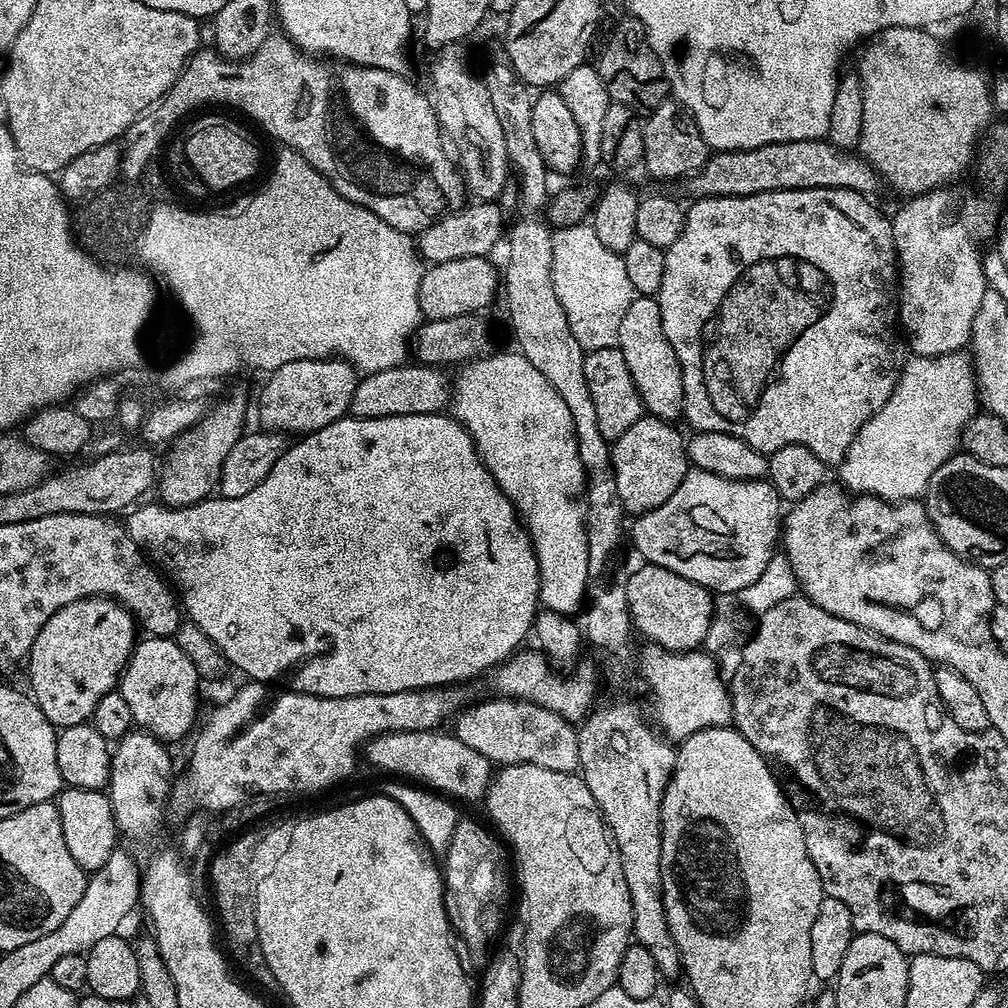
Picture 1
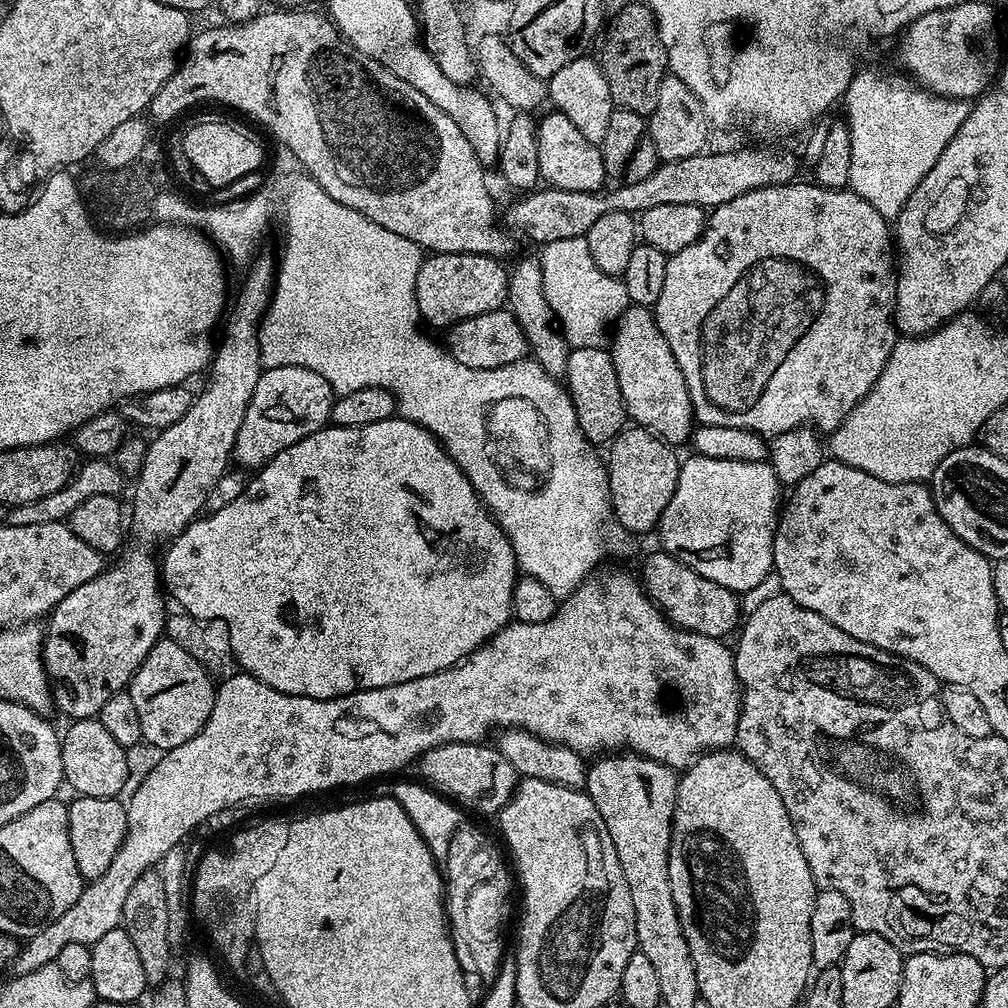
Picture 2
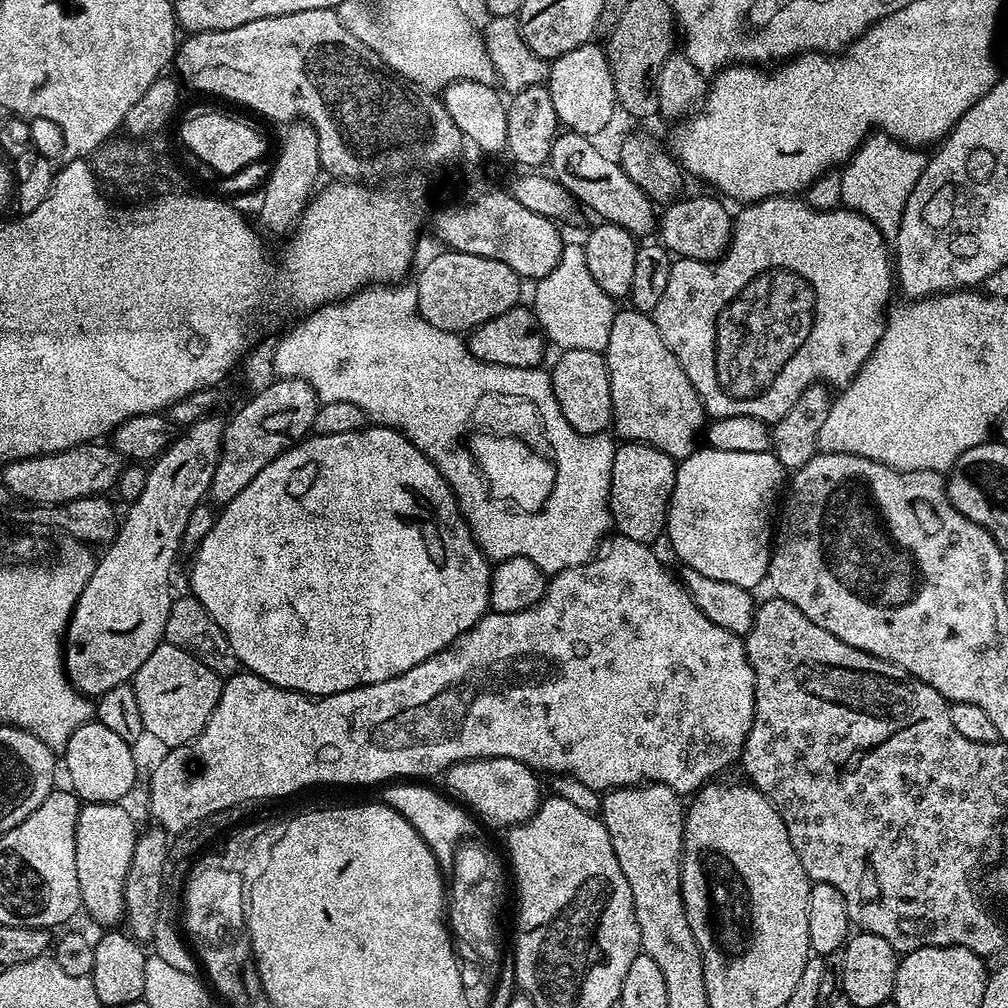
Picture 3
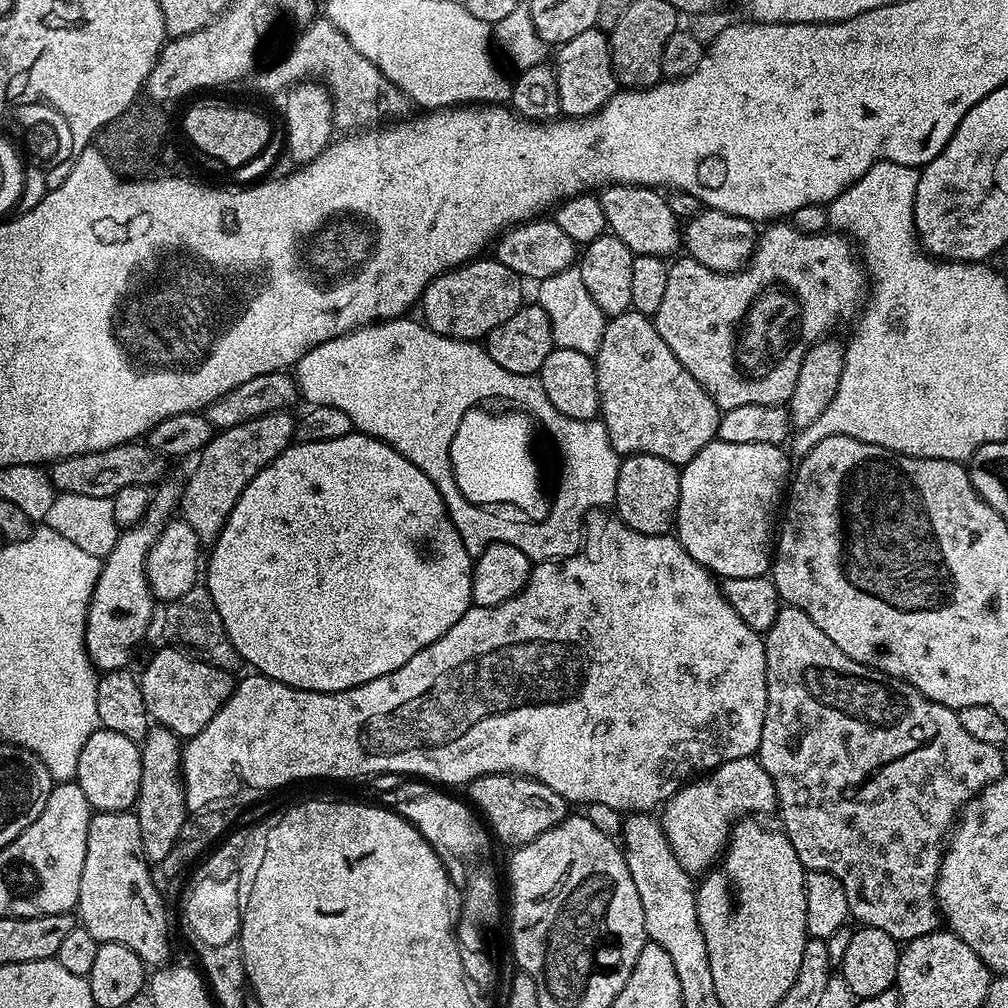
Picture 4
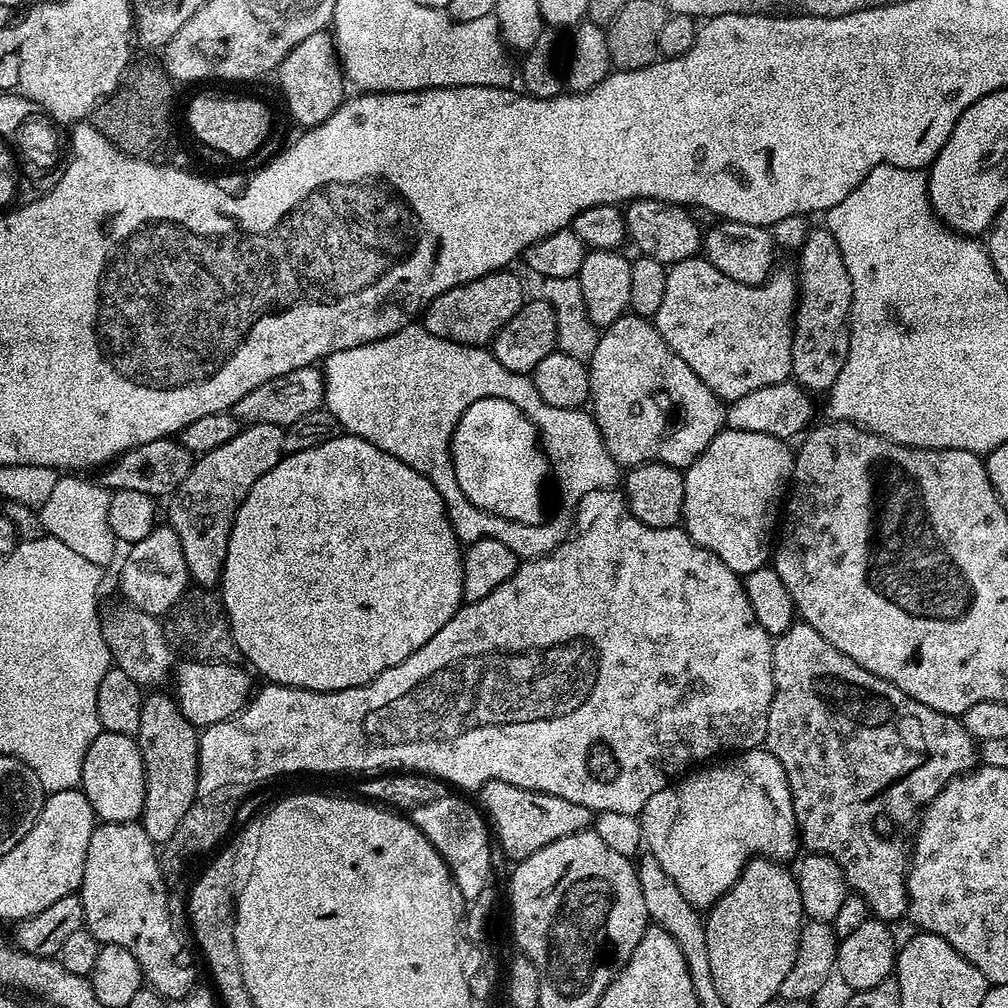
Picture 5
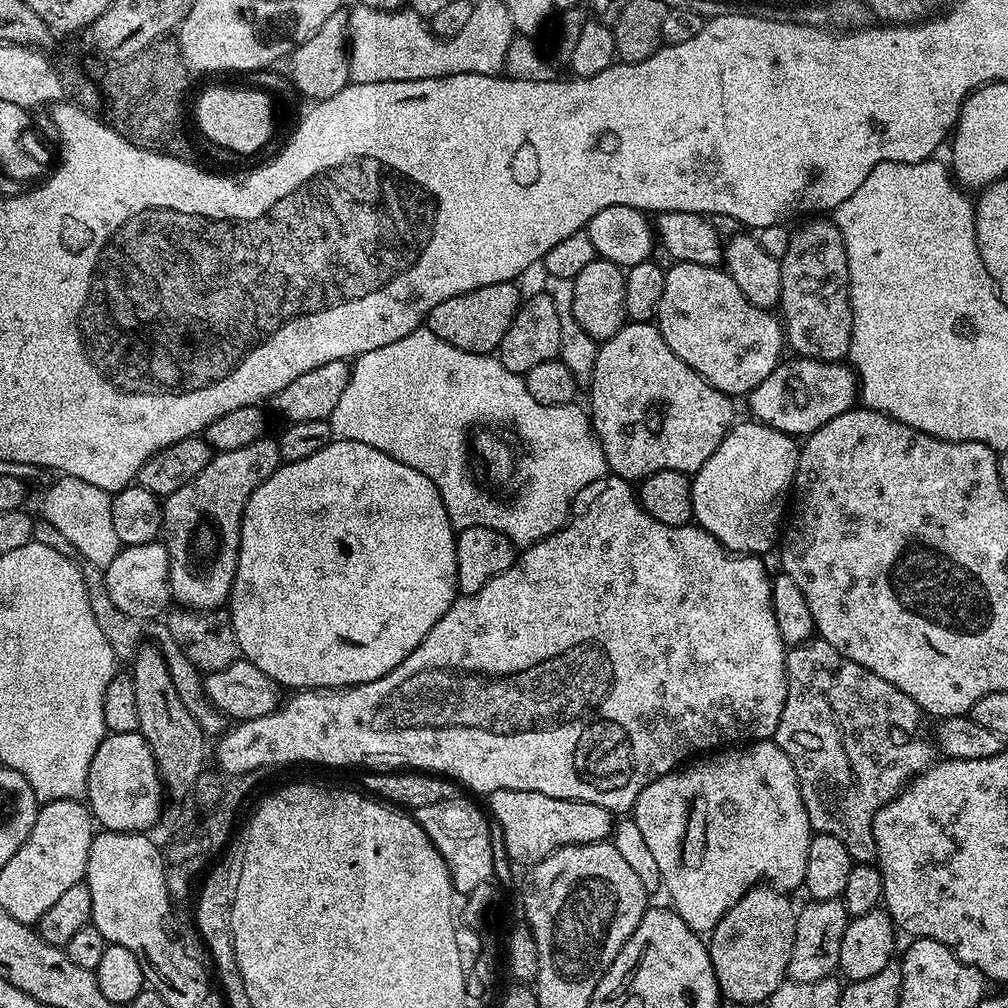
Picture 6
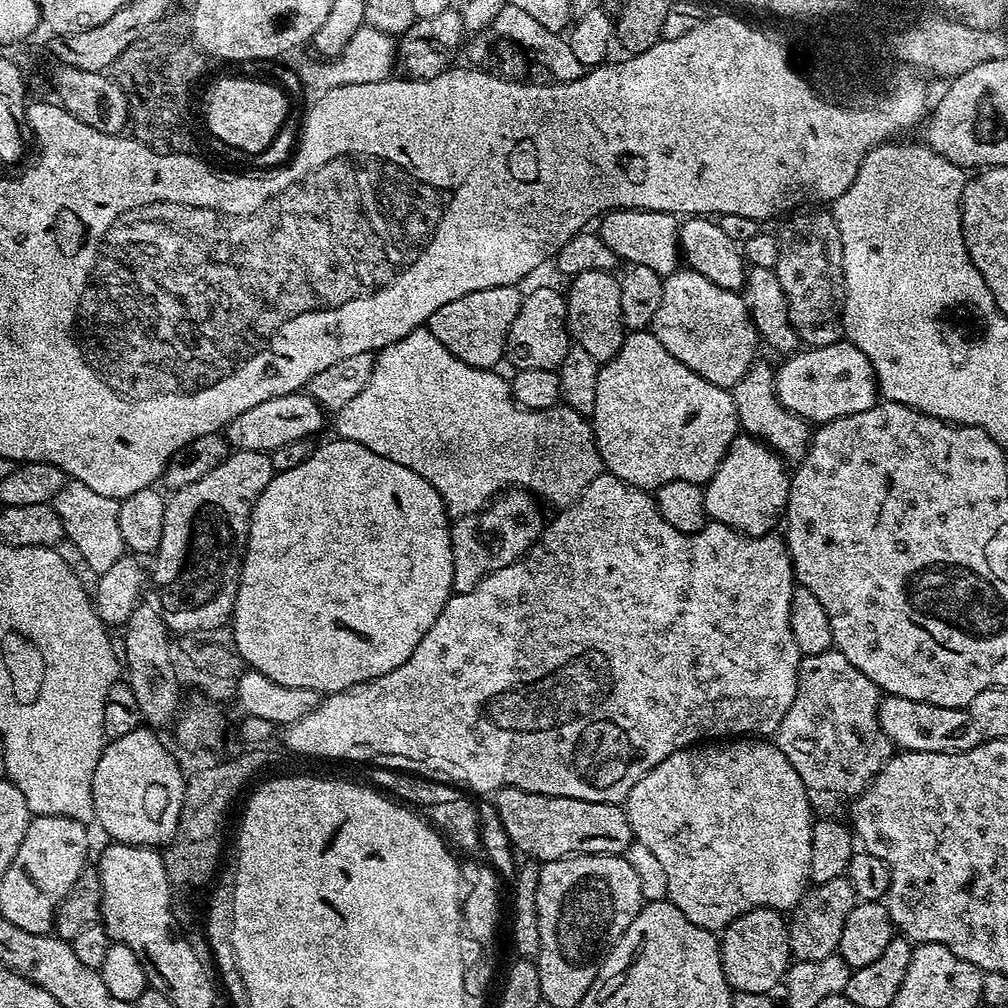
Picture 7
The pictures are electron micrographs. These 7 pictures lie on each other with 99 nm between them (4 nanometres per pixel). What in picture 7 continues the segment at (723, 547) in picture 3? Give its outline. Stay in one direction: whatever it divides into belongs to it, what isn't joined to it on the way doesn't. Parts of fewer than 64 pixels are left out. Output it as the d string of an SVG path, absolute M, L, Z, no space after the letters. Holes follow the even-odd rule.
M747 434L737 435L718 470L703 485L709 521L730 526L743 536L767 536L781 523L788 506L790 468L768 445Z

